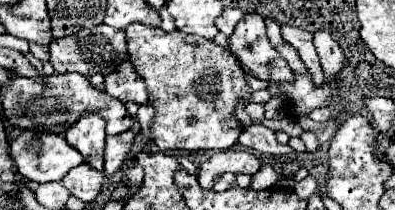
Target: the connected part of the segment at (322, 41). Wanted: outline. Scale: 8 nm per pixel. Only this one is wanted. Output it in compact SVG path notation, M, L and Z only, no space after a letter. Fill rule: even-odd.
M323 27L319 31L313 33L313 43L315 43L315 49L319 53L319 59L321 59L321 67L323 67L323 73L329 81L337 79L341 67L343 67L343 61L345 61L345 55L339 47L339 43L333 39L333 33L331 29Z

